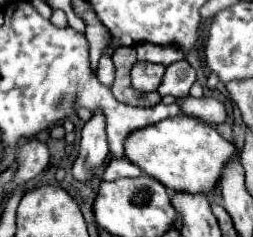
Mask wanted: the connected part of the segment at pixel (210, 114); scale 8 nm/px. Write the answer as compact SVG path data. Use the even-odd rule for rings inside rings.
M185 95L181 99L175 99L175 103L179 105L181 113L197 117L205 123L223 123L225 121L225 107L215 97L203 95L203 97L195 99L191 95Z

